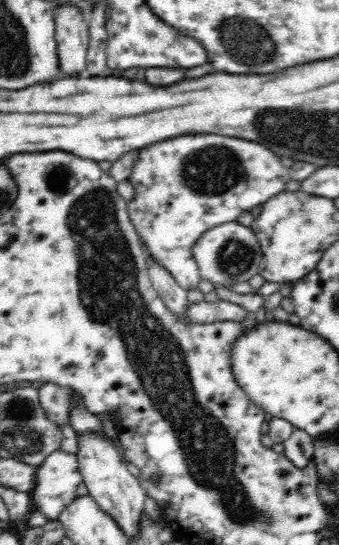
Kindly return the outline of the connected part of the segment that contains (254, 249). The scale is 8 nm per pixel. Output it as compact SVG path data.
M237 221L223 223L205 231L191 247L199 274L204 281L211 281L216 286L244 283L260 273L262 251L259 240L251 226L240 225Z

